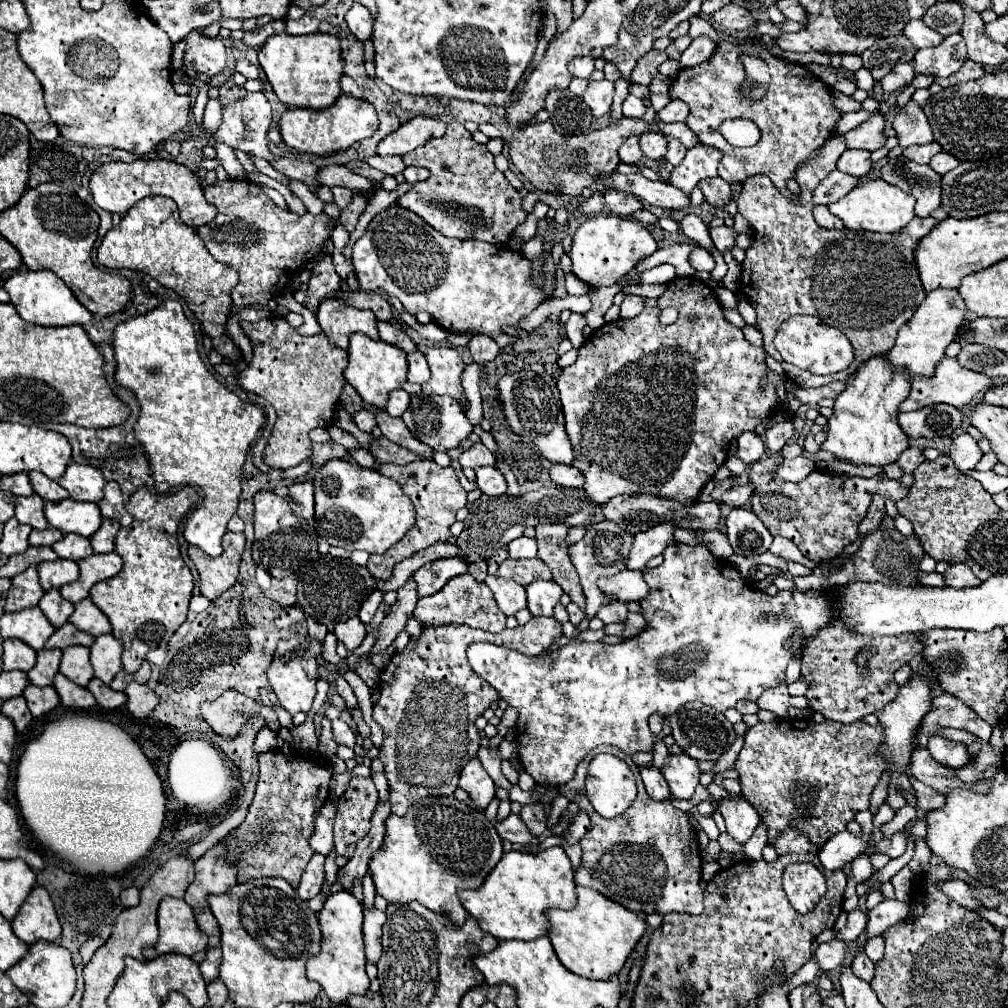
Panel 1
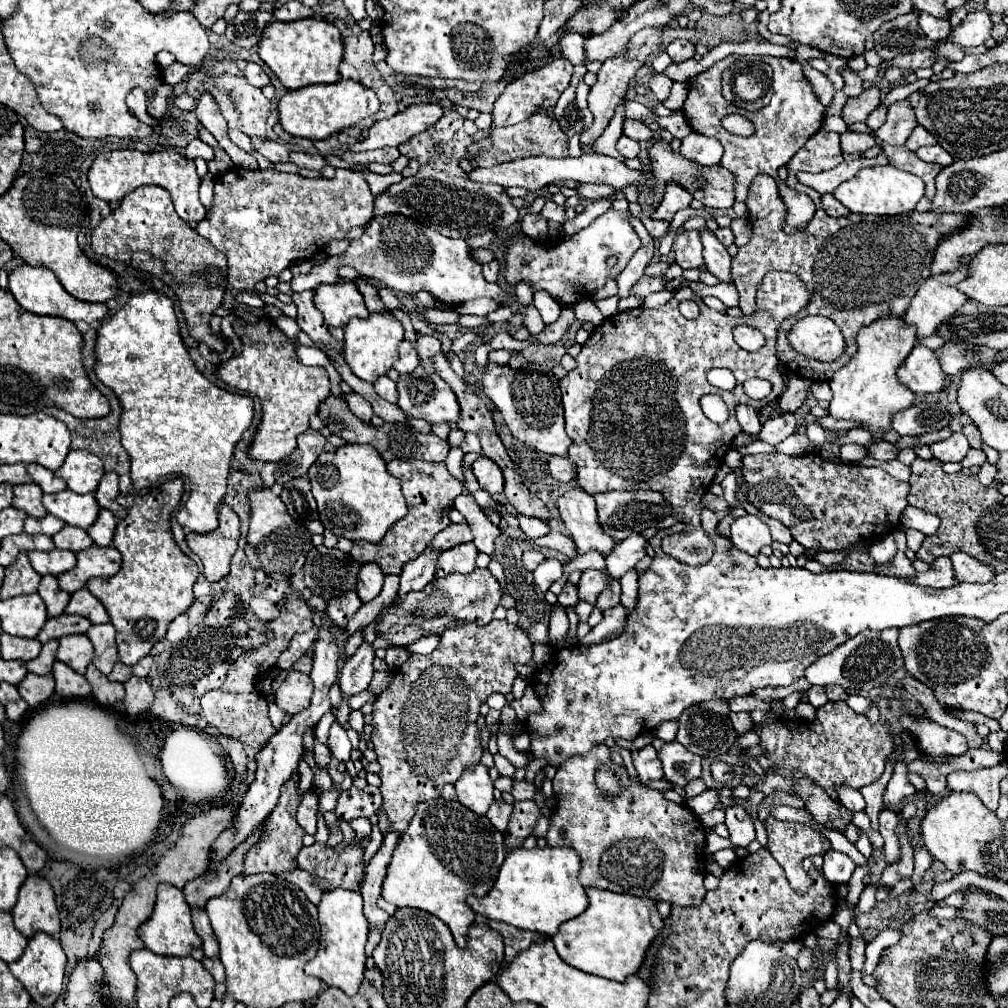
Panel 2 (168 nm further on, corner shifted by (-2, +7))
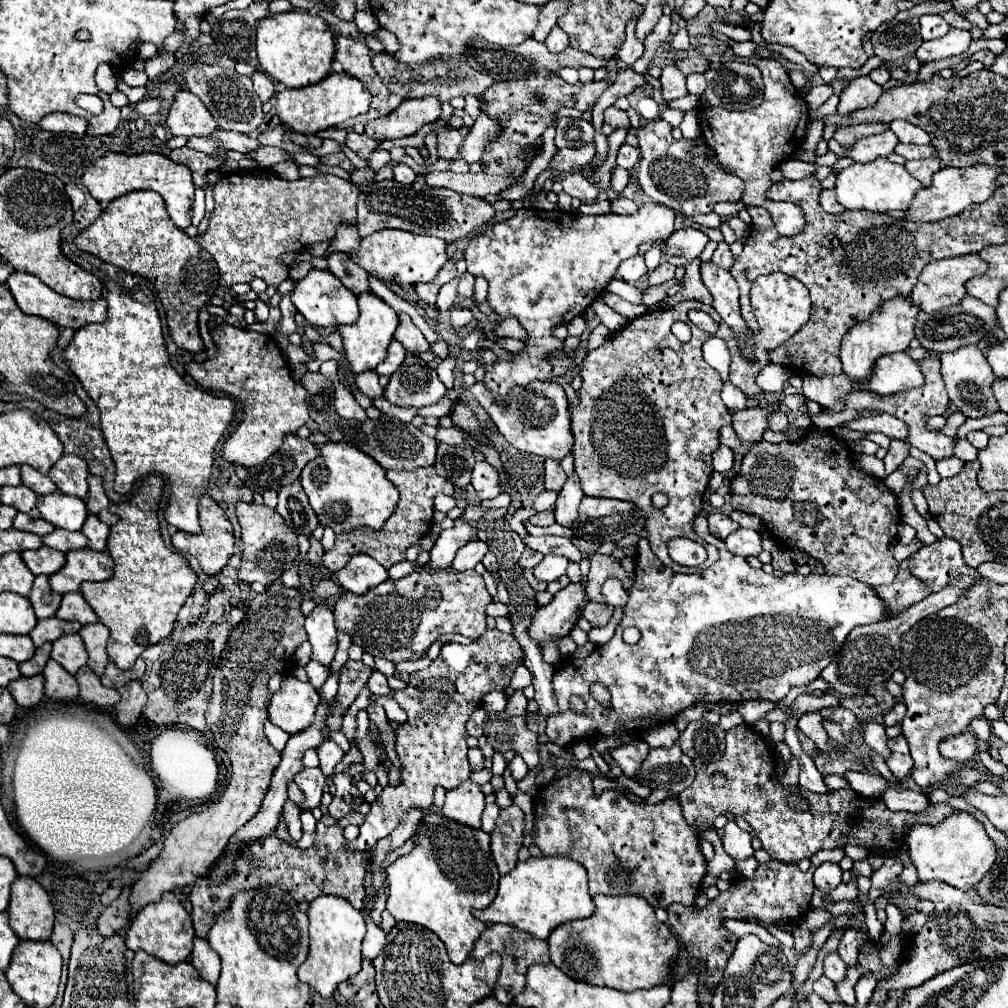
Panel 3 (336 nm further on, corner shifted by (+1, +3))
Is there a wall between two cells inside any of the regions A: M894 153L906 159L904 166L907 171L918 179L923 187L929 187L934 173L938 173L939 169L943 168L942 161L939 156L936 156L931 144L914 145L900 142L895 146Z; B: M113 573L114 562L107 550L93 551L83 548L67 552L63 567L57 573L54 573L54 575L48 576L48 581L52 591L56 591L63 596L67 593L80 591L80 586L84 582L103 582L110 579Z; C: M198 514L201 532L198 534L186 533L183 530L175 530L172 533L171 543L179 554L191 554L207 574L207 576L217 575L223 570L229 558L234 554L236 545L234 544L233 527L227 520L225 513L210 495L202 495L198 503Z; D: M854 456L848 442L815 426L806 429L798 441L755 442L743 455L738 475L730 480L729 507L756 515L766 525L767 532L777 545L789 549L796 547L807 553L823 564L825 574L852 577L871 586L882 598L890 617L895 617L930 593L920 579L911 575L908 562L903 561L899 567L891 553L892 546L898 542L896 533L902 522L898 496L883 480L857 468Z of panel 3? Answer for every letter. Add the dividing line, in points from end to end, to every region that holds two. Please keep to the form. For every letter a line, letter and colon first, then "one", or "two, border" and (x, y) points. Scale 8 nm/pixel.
A: two, border (935, 156), (931, 155), (924, 158), (906, 160)
B: one
C: one
D: two, border (899, 567), (888, 584), (878, 584), (873, 587)

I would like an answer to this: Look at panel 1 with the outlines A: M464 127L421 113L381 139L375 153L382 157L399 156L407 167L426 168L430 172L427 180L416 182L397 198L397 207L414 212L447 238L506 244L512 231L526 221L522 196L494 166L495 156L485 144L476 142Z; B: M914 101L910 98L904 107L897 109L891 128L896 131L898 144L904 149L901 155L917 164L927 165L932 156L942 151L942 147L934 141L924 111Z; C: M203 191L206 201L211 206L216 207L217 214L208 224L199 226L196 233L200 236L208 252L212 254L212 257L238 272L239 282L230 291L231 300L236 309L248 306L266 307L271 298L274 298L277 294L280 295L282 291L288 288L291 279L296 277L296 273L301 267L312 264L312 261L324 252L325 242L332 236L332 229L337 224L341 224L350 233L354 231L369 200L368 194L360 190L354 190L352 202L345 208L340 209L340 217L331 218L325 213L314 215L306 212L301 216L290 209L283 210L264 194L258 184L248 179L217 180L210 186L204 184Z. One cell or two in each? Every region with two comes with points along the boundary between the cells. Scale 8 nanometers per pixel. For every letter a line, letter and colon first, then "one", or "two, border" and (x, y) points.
A: two, border (446, 124), (440, 136), (430, 138), (422, 145), (400, 156)
B: two, border (934, 141), (913, 144), (904, 149)
C: one

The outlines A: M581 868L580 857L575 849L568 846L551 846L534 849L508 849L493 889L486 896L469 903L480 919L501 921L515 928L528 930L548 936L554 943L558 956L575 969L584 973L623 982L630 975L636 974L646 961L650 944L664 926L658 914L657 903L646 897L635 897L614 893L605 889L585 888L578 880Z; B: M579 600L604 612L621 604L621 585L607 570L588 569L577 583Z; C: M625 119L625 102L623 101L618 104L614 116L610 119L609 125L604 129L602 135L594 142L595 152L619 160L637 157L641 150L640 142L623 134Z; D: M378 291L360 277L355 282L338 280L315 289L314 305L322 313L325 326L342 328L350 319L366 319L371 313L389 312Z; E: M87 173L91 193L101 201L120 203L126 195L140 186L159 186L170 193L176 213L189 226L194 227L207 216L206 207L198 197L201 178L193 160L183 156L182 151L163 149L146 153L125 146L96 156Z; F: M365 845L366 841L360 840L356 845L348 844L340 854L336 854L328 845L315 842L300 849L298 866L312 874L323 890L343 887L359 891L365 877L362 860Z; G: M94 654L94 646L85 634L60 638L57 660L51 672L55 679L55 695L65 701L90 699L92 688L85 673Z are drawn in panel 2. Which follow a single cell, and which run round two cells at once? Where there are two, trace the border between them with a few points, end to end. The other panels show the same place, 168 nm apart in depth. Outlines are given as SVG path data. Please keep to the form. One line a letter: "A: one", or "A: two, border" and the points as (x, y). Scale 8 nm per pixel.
A: two, border (585, 888), (587, 906), (581, 912), (568, 919), (550, 937)
B: two, border (615, 580), (598, 595), (595, 604)
C: two, border (623, 134), (617, 139), (615, 148), (624, 157)
D: two, border (355, 282), (363, 298), (370, 314)
E: one
F: one
G: two, border (57, 660), (65, 662), (76, 672), (84, 674)

